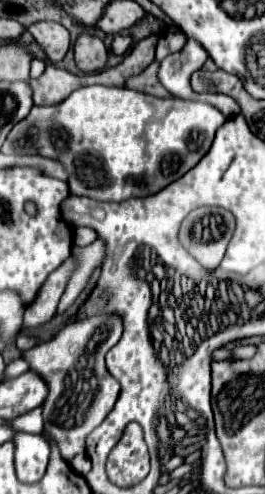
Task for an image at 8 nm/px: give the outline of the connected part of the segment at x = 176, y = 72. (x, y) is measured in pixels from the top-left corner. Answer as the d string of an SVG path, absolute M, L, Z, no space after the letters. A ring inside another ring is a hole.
M188 38L180 51L161 61L159 79L175 97L181 97L181 99L199 97L191 89L189 77L193 72L200 70L208 58L206 50L197 41Z

